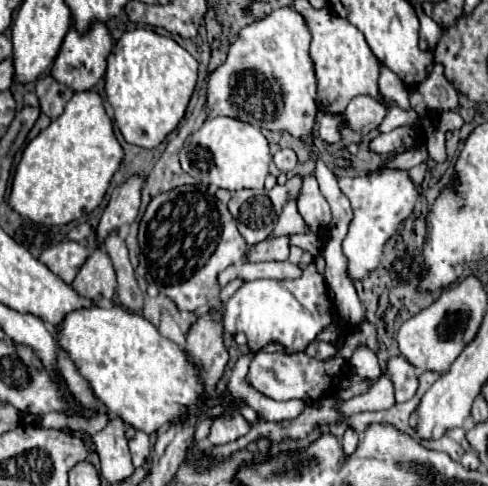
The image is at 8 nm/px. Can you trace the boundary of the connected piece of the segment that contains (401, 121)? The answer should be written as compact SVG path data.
M390 107L386 119L382 121L378 129L382 133L390 133L392 129L398 129L398 127L412 127L416 119L418 119L418 113L414 111L402 111L400 107Z

